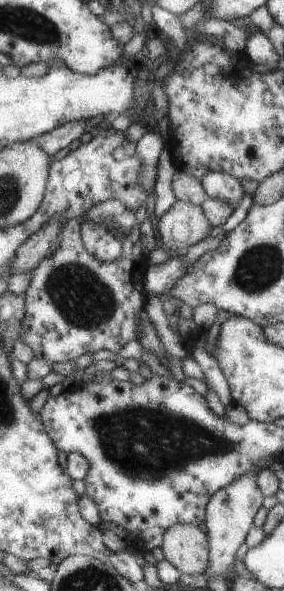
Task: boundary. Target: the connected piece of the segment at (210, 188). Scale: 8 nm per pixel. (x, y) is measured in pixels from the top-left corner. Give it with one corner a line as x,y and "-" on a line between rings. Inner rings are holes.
210,172
202,184
210,197
236,204
236,208
246,197
242,180
225,172

